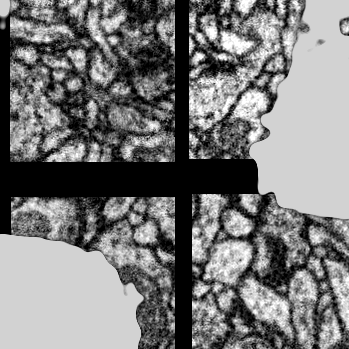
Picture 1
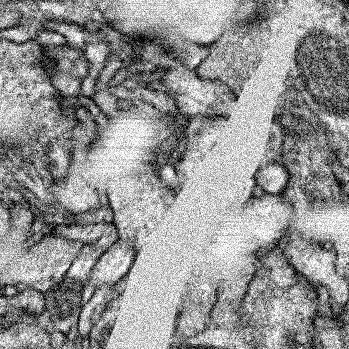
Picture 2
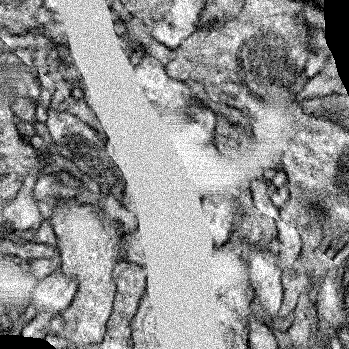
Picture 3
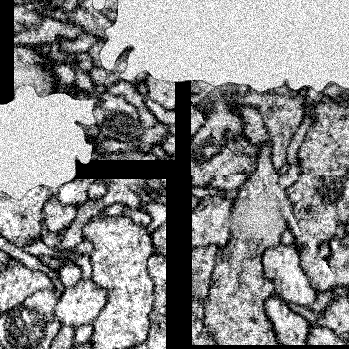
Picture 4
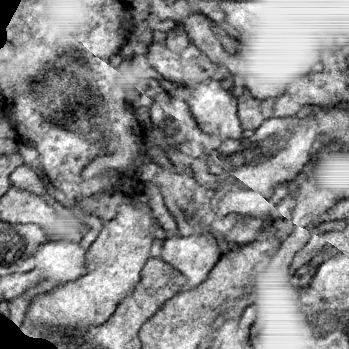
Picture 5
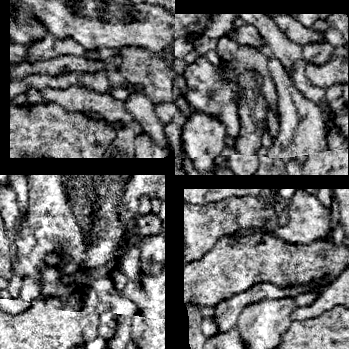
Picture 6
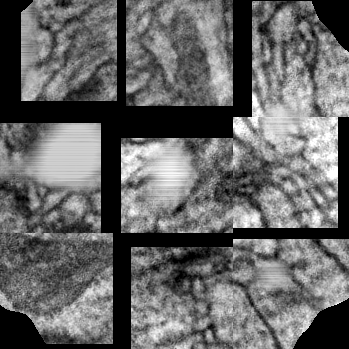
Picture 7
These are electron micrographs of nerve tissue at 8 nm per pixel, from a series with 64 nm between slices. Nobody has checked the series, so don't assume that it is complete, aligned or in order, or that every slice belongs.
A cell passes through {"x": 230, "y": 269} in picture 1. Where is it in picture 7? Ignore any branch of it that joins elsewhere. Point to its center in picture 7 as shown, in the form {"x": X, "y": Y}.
{"x": 246, "y": 221}

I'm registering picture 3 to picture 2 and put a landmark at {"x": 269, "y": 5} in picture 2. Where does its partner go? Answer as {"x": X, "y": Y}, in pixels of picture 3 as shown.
{"x": 228, "y": 9}

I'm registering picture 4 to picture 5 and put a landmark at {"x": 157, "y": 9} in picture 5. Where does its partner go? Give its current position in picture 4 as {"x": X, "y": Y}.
{"x": 65, "y": 33}

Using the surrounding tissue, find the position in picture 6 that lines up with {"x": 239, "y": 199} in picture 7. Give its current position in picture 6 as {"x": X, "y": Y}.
{"x": 322, "y": 229}

